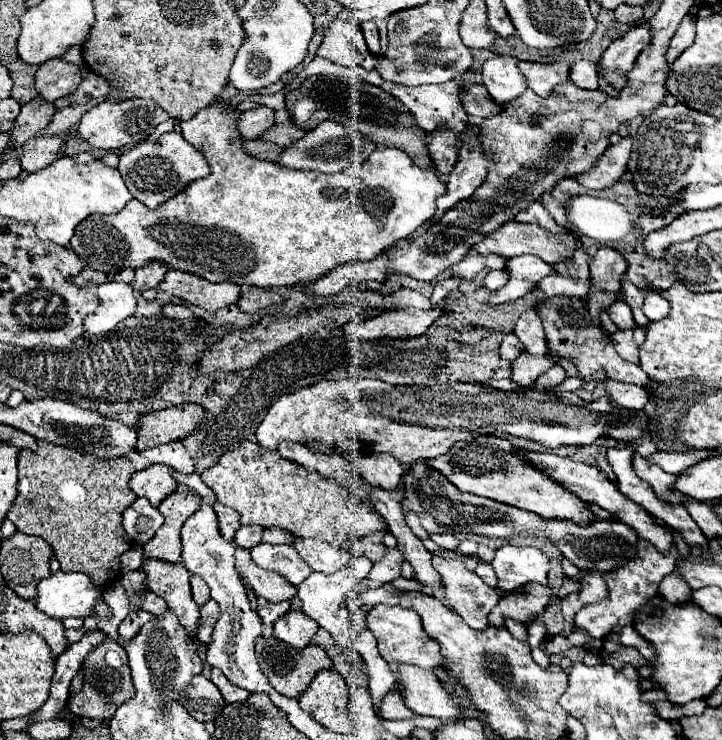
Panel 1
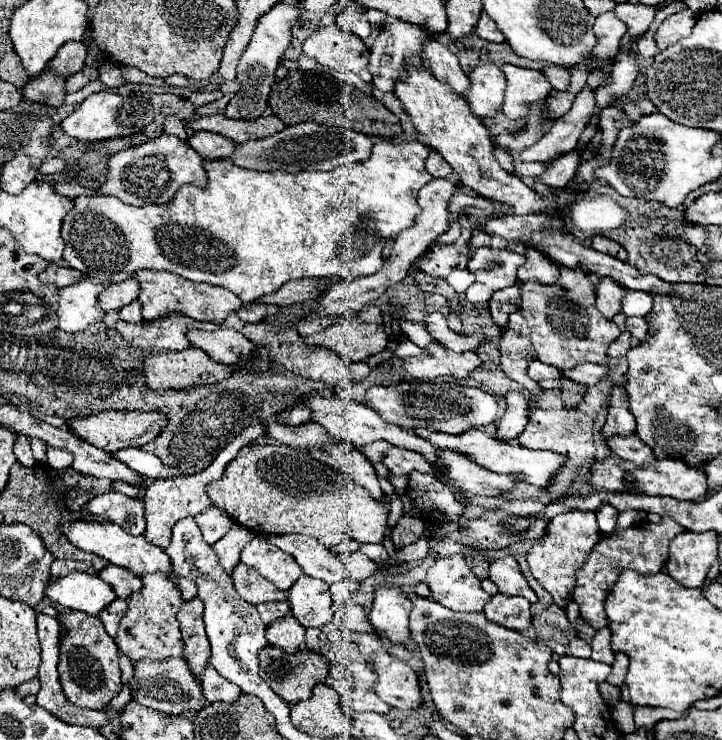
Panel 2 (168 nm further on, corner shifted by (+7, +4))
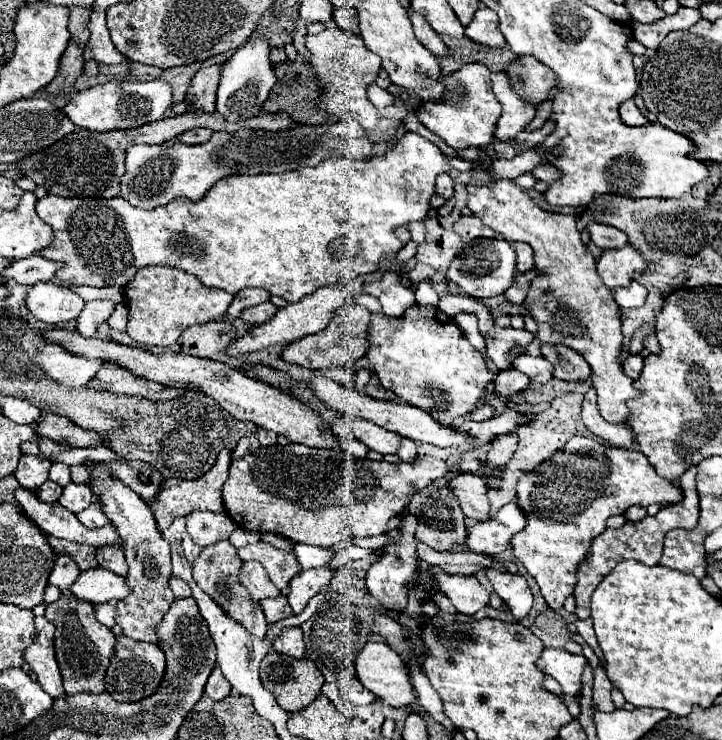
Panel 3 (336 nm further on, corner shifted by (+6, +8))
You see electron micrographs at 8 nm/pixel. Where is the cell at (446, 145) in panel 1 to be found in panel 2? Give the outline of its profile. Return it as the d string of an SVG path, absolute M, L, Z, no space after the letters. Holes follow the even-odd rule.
M431 149L429 157L427 157L427 171L433 175L433 177L451 177L451 167L449 163L445 163L437 151Z

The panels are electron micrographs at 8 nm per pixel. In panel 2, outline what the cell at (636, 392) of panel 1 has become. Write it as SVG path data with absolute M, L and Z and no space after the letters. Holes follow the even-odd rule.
M583 363L583 365L577 365L573 369L567 369L567 371L561 371L563 377L575 381L575 383L583 383L583 385L595 385L599 379L603 379L609 369L605 365L591 365L591 363Z

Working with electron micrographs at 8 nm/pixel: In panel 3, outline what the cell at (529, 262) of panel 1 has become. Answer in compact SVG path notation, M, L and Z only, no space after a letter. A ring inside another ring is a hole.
M476 239L448 267L448 281L456 283L468 297L486 299L502 295L516 275L516 251L504 239Z

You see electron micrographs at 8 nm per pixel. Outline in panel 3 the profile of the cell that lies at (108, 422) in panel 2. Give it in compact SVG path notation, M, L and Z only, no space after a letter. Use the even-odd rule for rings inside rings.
M46 413L40 417L36 433L56 439L58 443L66 443L70 447L100 447L106 441L104 435L92 429L82 429L66 417L54 413Z

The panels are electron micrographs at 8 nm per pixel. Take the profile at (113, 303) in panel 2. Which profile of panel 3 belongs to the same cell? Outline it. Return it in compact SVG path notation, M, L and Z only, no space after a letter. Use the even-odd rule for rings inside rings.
M96 299L96 301L86 303L84 311L78 317L76 329L84 337L94 337L98 325L108 321L108 317L114 313L114 309L116 309L116 303L110 299Z

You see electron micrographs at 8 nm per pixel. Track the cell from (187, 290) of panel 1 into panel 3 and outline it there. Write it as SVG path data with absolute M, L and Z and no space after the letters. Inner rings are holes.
M142 267L124 287L126 305L130 307L126 333L140 345L166 347L176 343L182 331L190 325L204 325L222 319L234 295L222 289L212 289L200 283L198 277L188 275L176 267Z

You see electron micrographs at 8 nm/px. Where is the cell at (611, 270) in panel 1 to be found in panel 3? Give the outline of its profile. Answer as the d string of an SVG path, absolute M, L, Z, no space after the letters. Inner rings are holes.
M590 223L588 231L592 235L592 243L596 247L600 247L602 251L606 251L606 249L620 249L620 247L624 247L628 243L628 237L620 229L616 229L616 227Z

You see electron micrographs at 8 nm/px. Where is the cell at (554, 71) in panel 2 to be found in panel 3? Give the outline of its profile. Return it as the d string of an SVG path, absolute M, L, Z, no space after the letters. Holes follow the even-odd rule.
M522 55L516 63L510 63L506 71L510 73L510 83L516 87L518 95L532 103L546 99L548 91L558 85L556 73L530 55Z

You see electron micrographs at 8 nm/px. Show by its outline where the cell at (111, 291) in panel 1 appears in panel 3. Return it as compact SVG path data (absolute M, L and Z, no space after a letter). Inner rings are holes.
M36 283L28 295L28 311L48 325L62 325L78 319L84 299L68 285Z

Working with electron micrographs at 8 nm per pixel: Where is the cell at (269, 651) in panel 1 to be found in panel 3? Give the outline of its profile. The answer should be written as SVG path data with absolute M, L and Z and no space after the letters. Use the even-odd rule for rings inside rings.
M270 651L262 659L262 663L260 663L260 679L262 679L262 685L270 693L274 693L280 707L284 707L290 713L300 711L306 705L310 705L320 695L320 689L324 685L324 677L322 677L320 669L314 665L314 661L310 661L310 659L294 659L294 657L282 655L278 651Z

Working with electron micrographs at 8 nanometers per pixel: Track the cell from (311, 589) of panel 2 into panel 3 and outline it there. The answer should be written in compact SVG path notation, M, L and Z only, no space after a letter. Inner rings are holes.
M328 567L322 569L308 569L300 571L292 581L290 581L290 591L288 591L288 603L292 607L292 613L302 613L302 609L308 605L308 601L320 593L332 579L332 571Z

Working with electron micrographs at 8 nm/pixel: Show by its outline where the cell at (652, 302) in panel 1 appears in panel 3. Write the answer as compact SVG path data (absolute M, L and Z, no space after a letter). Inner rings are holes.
M632 281L628 287L620 287L614 291L614 299L622 309L632 309L632 307L642 307L646 301L646 287L640 285L638 281Z

